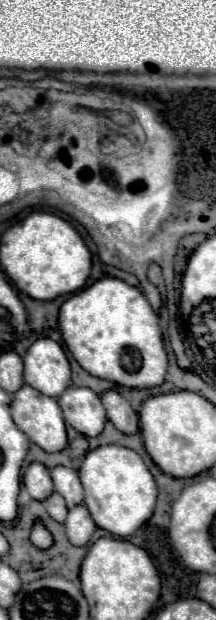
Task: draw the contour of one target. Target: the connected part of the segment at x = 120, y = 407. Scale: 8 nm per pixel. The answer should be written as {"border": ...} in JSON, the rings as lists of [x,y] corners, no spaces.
{"border":[[[114,389],[104,391],[100,395],[102,405],[108,413],[108,419],[114,423],[114,427],[122,433],[136,433],[138,431],[138,415],[130,407],[130,403]]]}

